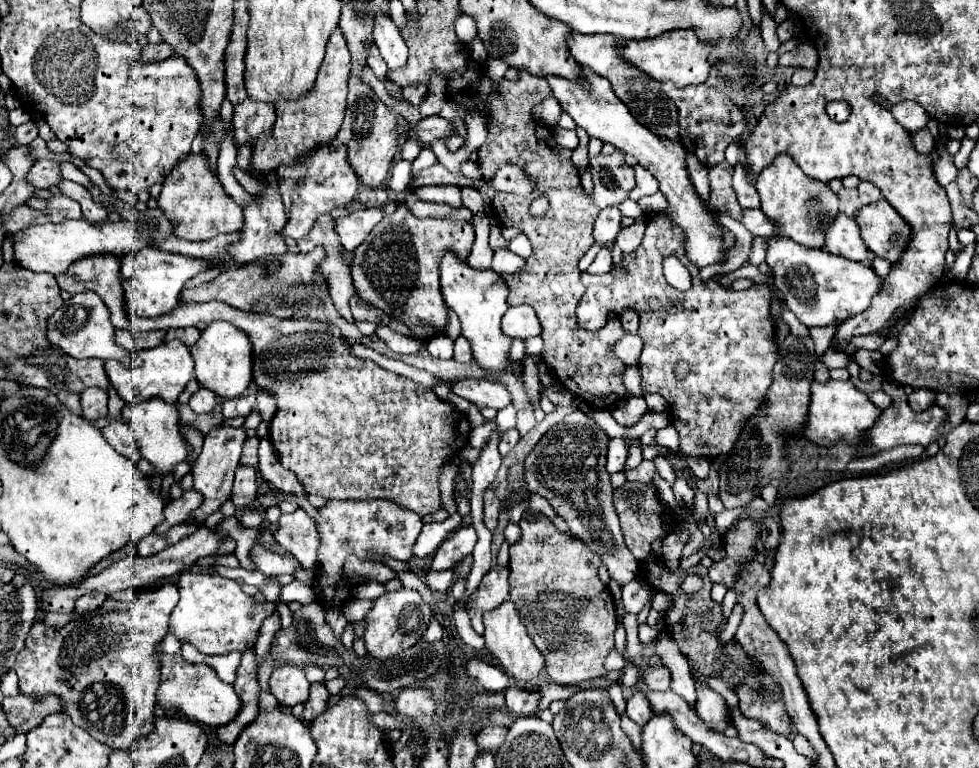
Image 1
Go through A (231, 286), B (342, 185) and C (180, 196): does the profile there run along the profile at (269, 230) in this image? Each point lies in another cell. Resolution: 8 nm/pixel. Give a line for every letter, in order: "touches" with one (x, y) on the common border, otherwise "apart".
A: touches (247, 264)
B: touches (283, 206)
C: touches (243, 219)

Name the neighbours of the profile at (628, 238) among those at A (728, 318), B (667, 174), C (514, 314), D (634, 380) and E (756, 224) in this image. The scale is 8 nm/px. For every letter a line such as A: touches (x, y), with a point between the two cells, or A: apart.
A: touches (642, 238)
B: apart
C: apart
D: apart
E: apart

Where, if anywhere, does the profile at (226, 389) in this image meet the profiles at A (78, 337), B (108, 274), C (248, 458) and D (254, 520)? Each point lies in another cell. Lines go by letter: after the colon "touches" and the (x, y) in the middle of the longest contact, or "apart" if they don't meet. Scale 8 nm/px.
A: apart
B: touches (245, 336)
C: apart
D: apart

